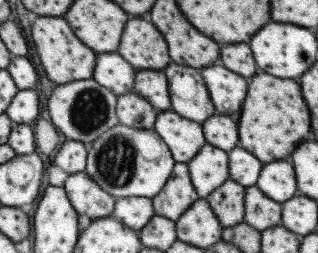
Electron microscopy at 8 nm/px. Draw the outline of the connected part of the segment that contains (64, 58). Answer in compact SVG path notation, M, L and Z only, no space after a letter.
M39 16L31 24L31 42L39 56L39 62L45 70L47 78L56 85L62 85L71 81L85 80L91 76L95 66L95 54L87 46L83 46L69 30L63 18L45 18Z

